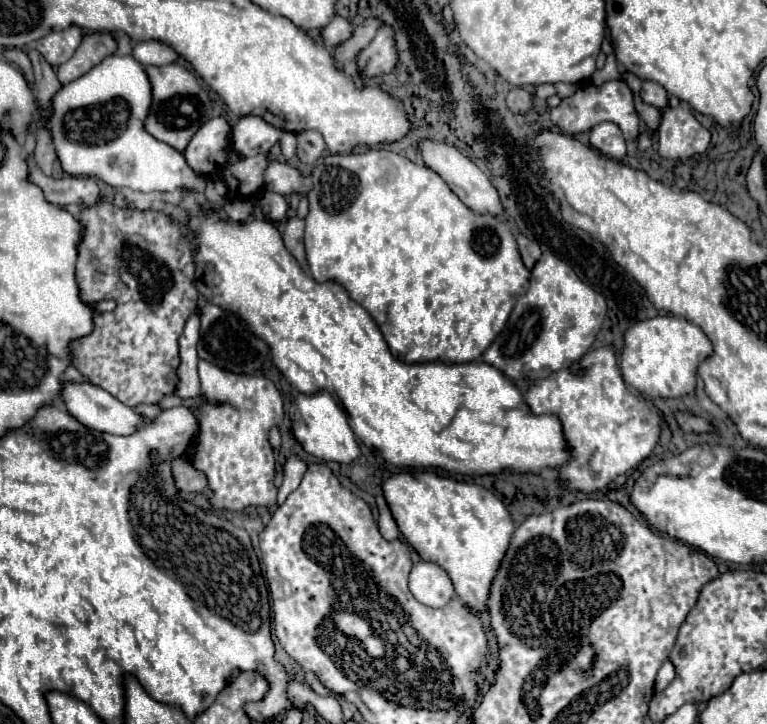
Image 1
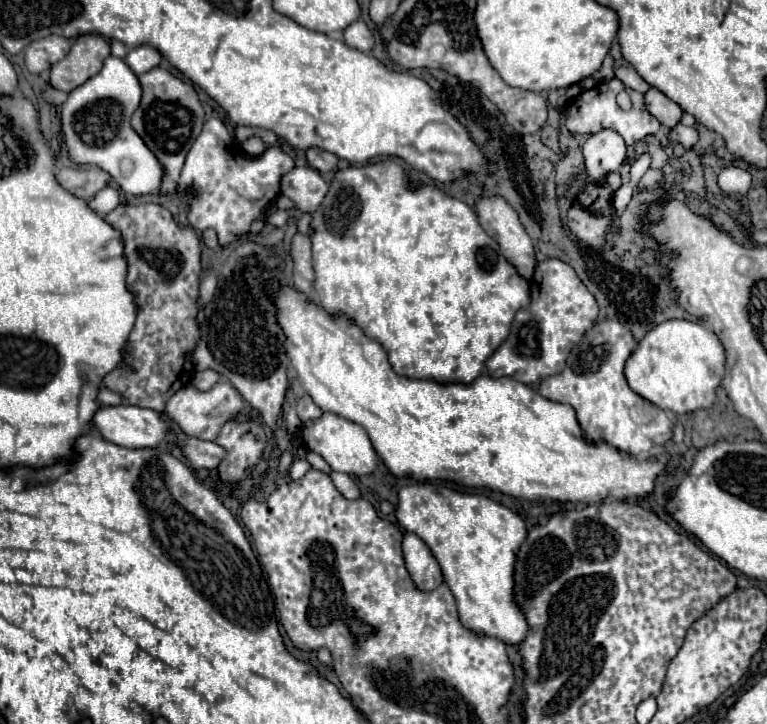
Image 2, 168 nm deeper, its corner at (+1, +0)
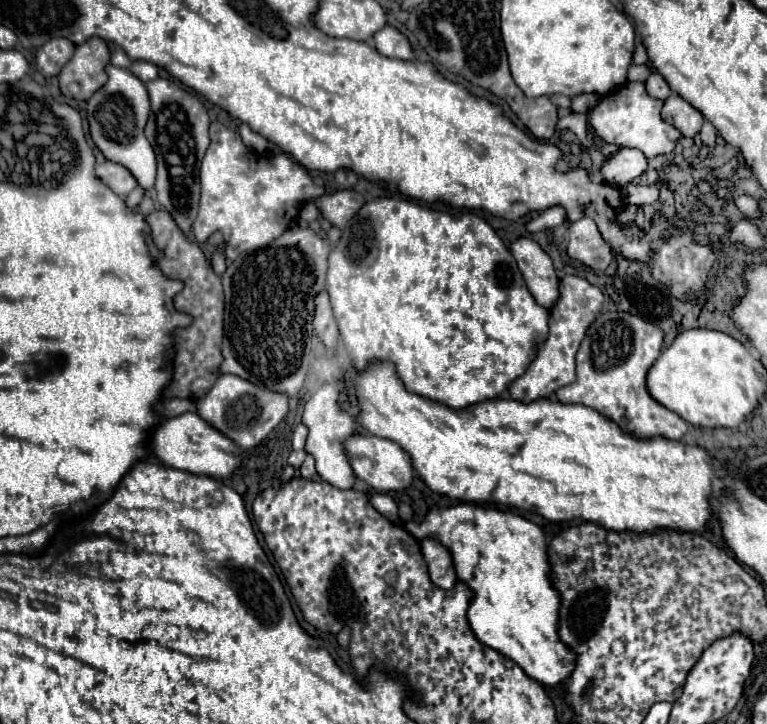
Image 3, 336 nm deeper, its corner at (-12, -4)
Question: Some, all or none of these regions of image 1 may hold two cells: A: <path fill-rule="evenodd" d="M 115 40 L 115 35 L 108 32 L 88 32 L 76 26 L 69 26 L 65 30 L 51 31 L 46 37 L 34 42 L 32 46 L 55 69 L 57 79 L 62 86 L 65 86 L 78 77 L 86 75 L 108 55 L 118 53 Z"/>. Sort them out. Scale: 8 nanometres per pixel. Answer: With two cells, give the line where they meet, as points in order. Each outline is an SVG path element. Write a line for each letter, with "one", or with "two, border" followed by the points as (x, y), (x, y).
A: two, border (85, 31), (74, 52), (55, 69)

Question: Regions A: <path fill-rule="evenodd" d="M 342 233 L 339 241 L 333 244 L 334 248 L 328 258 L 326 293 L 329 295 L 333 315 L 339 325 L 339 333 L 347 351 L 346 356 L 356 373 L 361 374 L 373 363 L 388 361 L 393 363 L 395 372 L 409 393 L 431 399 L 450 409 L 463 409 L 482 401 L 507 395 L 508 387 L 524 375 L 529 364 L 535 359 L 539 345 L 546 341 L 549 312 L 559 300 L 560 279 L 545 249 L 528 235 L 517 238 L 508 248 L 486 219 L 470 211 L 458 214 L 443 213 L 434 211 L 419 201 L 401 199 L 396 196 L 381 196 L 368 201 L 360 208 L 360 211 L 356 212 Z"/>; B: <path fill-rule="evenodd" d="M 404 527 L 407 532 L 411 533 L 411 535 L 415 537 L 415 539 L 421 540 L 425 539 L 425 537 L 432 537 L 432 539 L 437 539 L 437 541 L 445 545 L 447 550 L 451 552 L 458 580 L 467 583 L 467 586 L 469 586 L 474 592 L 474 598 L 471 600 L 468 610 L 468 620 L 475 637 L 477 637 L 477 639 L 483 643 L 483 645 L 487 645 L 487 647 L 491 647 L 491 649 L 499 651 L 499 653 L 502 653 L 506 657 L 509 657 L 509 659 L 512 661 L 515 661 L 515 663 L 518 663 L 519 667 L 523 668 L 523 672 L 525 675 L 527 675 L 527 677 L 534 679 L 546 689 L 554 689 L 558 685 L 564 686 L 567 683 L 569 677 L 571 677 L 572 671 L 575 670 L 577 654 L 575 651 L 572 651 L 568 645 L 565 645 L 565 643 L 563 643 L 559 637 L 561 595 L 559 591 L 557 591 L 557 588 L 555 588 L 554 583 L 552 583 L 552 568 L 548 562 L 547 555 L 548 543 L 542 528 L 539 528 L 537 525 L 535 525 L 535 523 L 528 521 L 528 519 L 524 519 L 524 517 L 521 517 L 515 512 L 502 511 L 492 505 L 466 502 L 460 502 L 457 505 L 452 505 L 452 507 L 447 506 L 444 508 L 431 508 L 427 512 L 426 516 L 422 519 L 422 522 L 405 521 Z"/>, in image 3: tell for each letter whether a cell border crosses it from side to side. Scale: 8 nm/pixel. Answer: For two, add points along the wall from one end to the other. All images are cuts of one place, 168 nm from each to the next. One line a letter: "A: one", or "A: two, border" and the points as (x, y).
A: two, border (510, 248), (509, 251), (518, 266), (528, 291), (542, 306), (549, 310)
B: one

